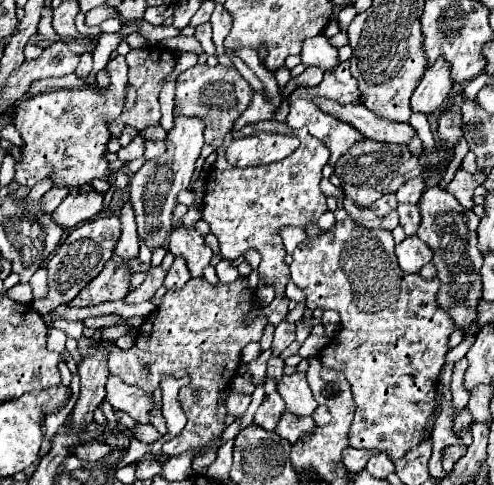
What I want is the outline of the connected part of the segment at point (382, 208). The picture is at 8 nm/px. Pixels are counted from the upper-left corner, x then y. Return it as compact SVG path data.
M390 192L390 194L384 194L382 198L378 198L370 208L378 214L378 216L382 216L382 214L388 214L390 210L394 210L396 208L396 196Z

